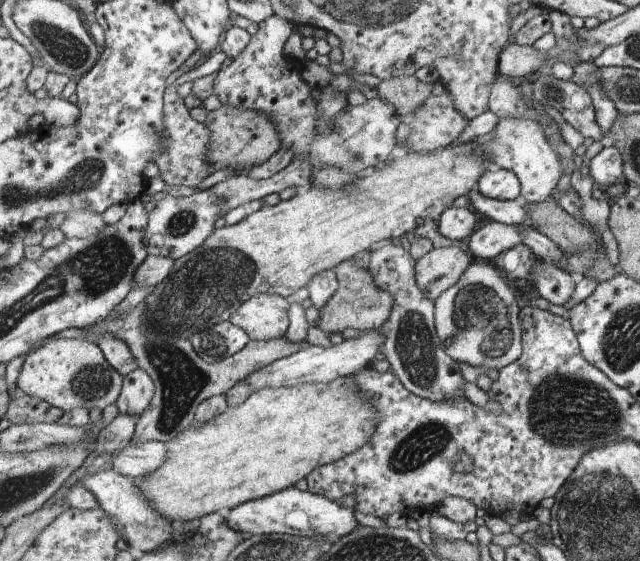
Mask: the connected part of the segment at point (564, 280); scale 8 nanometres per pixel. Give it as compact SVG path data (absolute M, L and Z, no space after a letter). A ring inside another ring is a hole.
M538 261L534 273L537 293L549 303L564 307L572 299L577 286L569 274L556 265Z

